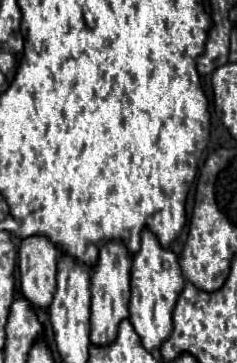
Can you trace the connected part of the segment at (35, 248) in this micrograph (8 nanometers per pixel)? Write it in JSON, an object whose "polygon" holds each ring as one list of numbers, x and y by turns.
{"polygon":[[31,236,21,240,19,248,19,280,23,294,37,306,47,308,55,294,59,248,47,236]]}

